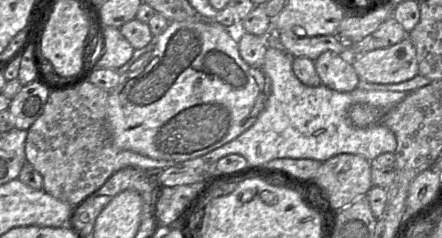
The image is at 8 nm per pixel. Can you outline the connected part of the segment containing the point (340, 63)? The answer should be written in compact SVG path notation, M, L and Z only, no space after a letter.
M325 51L314 60L321 83L339 92L350 92L357 88L359 77L352 61L345 54Z

